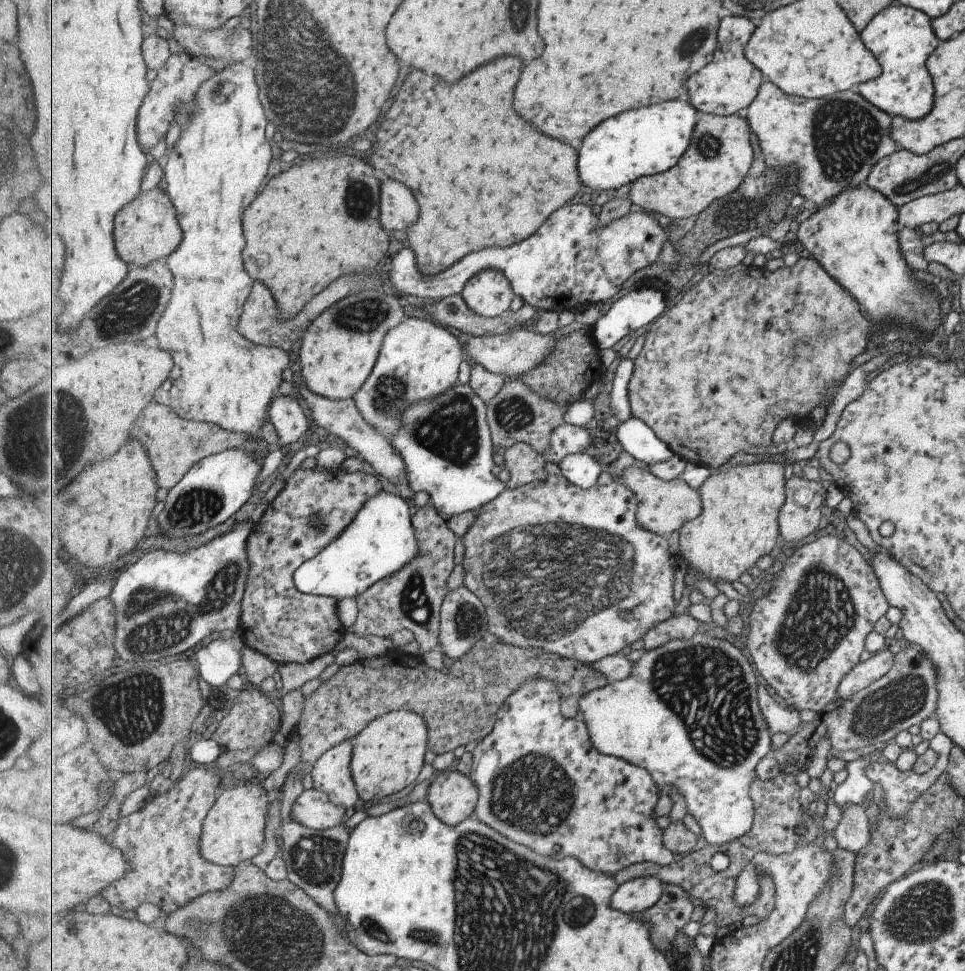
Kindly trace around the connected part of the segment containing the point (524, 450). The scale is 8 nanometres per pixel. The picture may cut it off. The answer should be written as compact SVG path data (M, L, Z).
M518 443L507 449L504 460L511 473L509 488L517 489L548 478L545 453L537 451L530 443Z

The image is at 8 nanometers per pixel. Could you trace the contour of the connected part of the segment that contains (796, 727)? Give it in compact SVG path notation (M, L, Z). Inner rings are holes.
M762 686L760 689L759 698L763 714L769 721L769 727L774 734L785 732L789 736L795 737L799 733L804 722L798 709L784 708L766 686Z

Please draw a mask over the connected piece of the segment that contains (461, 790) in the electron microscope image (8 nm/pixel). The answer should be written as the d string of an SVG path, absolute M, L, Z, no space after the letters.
M457 770L446 771L430 785L427 799L438 818L451 825L460 825L476 814L481 800L481 787Z

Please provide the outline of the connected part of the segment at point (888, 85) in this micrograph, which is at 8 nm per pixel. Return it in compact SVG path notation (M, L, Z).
M892 4L863 28L862 38L865 46L873 51L882 72L878 78L866 81L853 90L892 117L899 116L908 120L924 118L933 109L935 93L933 78L925 64L930 53L940 44L932 30L931 18L914 7Z

